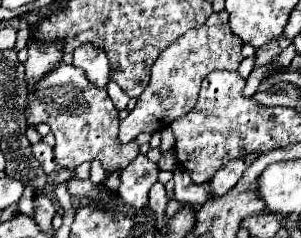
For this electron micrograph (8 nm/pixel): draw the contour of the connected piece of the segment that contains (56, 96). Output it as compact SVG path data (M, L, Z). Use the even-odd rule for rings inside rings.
M58 63L48 75L38 81L34 91L34 101L26 103L26 121L28 125L50 125L56 145L56 165L66 169L76 169L82 161L100 161L106 173L124 171L138 155L140 147L136 141L126 145L118 139L118 109L110 103L110 97L104 89L94 87L78 67L70 63Z

